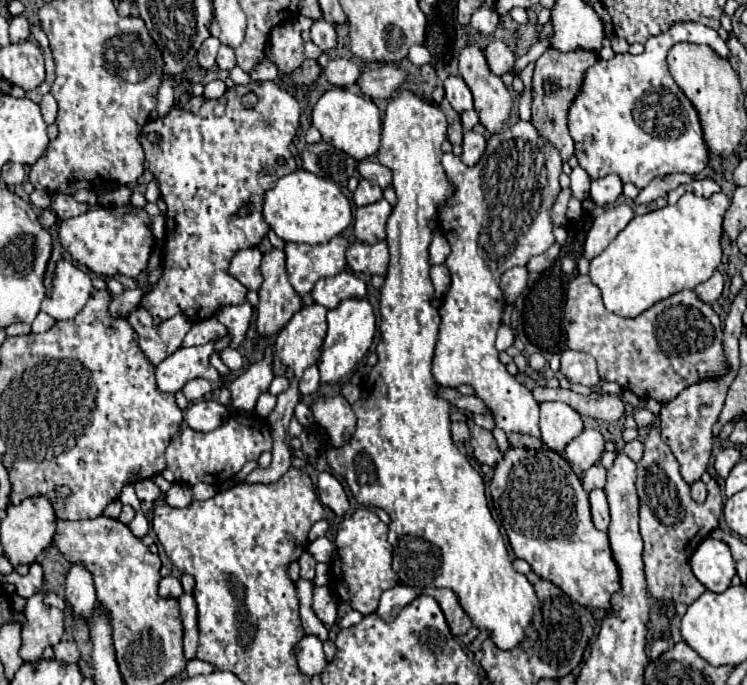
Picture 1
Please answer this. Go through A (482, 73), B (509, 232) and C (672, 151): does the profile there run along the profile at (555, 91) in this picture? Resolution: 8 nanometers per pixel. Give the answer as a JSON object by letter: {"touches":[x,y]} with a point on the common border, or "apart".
{"A":"apart","B":{"touches":[548,140]},"C":{"touches":[573,100]}}

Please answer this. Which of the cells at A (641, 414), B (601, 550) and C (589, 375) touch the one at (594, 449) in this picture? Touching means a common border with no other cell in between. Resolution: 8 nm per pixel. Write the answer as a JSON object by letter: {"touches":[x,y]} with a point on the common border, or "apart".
{"A":"apart","B":{"touches":[571,464]},"C":"apart"}

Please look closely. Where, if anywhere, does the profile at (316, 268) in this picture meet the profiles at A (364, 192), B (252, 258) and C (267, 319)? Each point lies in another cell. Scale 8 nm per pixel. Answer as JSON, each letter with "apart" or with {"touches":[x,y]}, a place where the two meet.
{"A":"apart","B":"apart","C":{"touches":[289,278]}}

